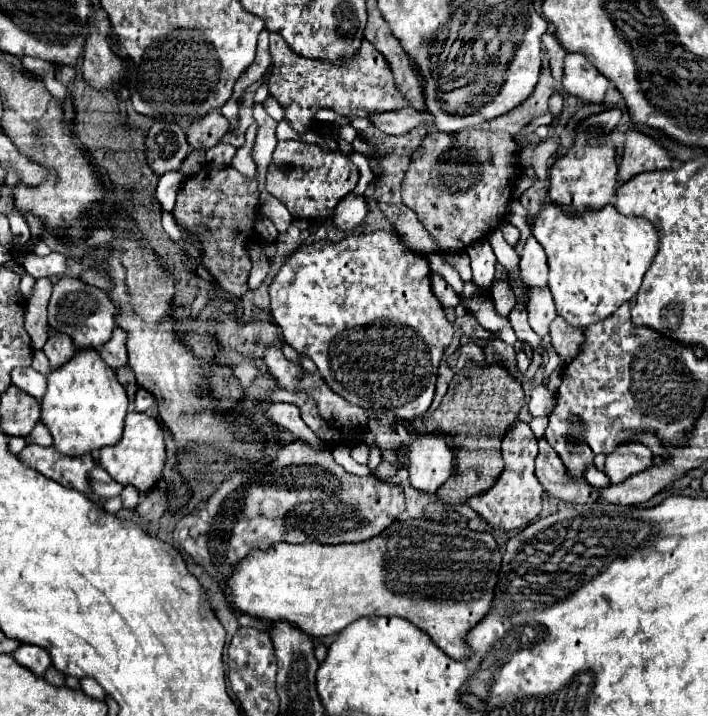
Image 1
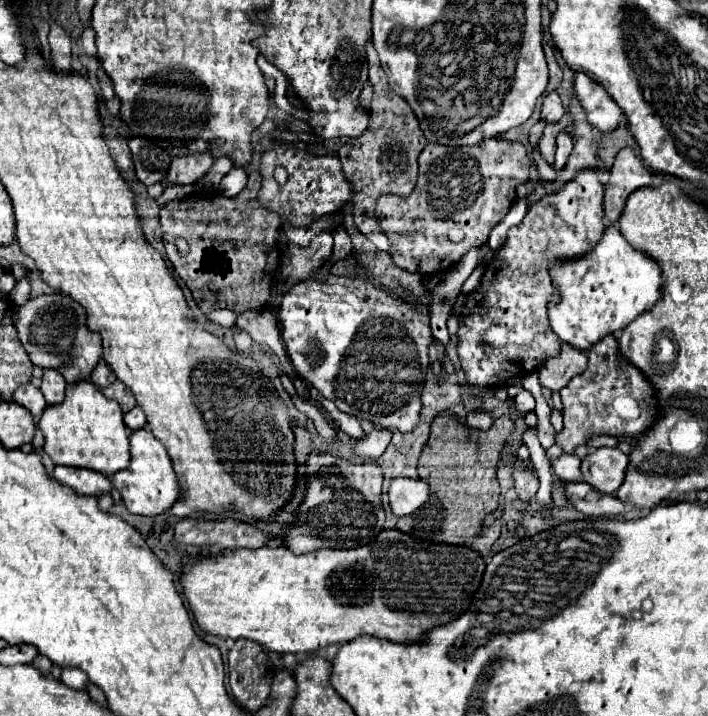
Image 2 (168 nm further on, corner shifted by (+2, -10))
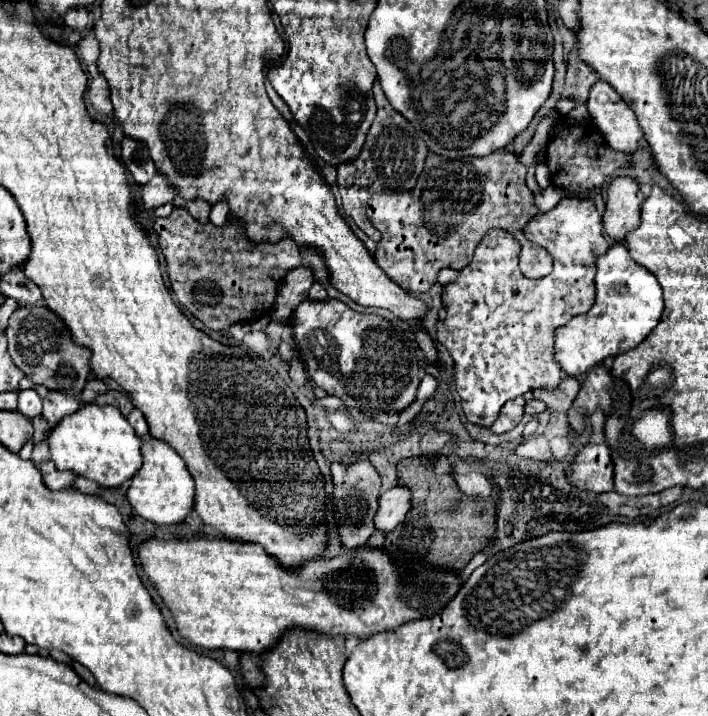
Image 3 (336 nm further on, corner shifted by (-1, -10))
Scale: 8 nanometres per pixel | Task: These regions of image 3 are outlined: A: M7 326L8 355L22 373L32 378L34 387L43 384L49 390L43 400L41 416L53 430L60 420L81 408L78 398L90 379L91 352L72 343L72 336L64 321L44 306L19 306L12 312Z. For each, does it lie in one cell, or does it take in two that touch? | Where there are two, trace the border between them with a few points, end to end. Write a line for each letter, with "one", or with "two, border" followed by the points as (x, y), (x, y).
A: two, border (49, 391), (62, 391), (67, 395), (77, 398)

